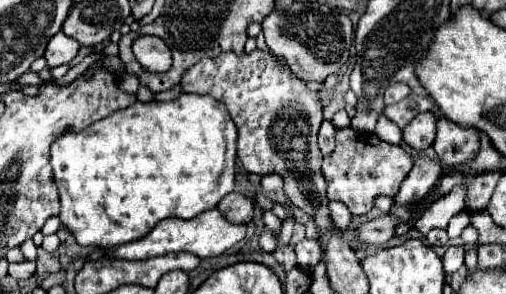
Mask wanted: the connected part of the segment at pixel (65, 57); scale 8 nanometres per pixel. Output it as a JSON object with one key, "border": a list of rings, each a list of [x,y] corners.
{"border":[[[59,31],[55,35],[55,39],[51,39],[51,43],[47,43],[47,51],[45,51],[45,59],[47,59],[47,67],[59,67],[59,65],[67,65],[75,59],[75,55],[79,53],[79,43],[75,43],[75,39],[67,37],[63,31]]]}

